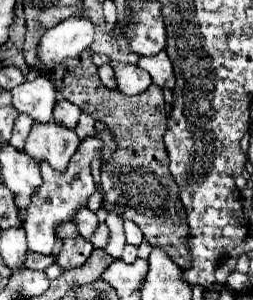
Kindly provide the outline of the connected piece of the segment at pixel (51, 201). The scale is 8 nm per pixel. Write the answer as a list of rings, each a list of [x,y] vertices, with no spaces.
[[[88,137],[80,143],[78,151],[72,155],[72,161],[68,163],[68,169],[64,173],[54,171],[50,165],[42,163],[40,171],[42,171],[42,179],[44,185],[38,193],[34,193],[32,197],[32,205],[28,207],[26,215],[24,215],[24,231],[28,235],[28,251],[32,253],[40,253],[40,255],[50,255],[52,247],[54,247],[54,225],[62,223],[62,221],[72,221],[74,213],[82,207],[86,207],[90,195],[96,189],[96,183],[92,179],[92,171],[90,171],[90,163],[94,159],[94,153],[102,147],[102,141],[96,137]]]

